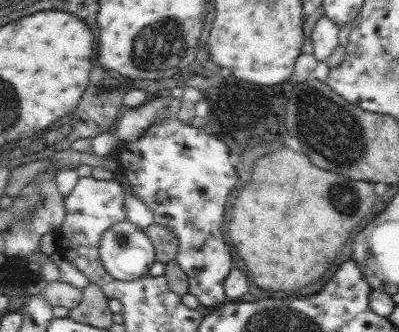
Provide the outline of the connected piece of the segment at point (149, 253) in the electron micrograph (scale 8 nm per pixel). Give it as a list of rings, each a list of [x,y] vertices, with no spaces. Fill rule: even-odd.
[[[127,219],[103,233],[99,254],[112,277],[128,281],[139,281],[148,275],[156,260],[155,247],[147,232]]]

